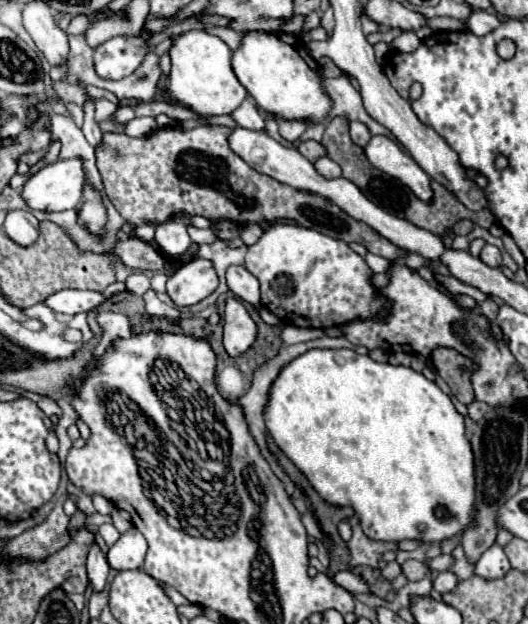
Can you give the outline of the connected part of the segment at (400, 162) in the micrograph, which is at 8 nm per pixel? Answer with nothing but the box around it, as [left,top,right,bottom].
[365,135,433,201]

